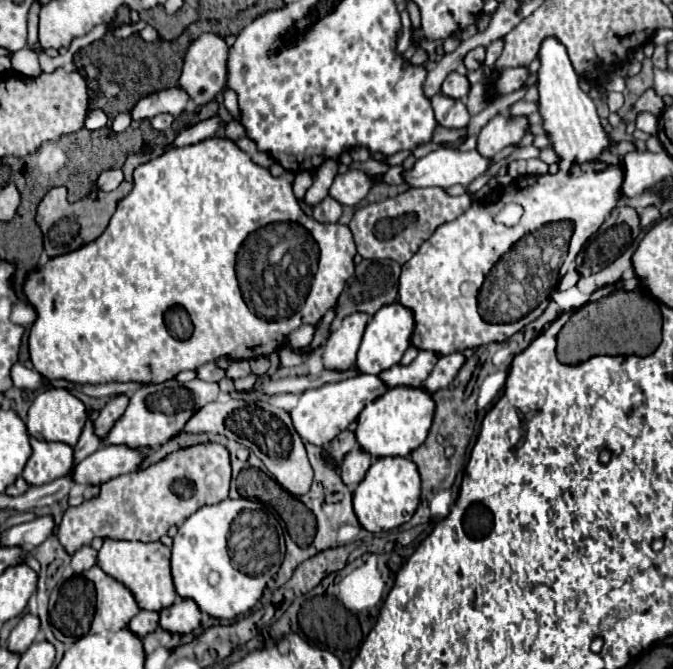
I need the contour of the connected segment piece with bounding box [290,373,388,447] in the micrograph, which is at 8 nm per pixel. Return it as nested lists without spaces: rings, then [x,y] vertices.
[[[354,375],[336,383],[326,383],[318,389],[308,389],[300,395],[298,405],[290,411],[292,421],[296,431],[302,435],[304,441],[314,443],[318,447],[328,445],[338,433],[342,433],[352,421],[356,421],[356,417],[360,415],[360,411],[364,409],[364,405],[368,401],[374,401],[378,397],[382,397],[388,391],[388,387],[384,385],[384,381],[378,375]]]

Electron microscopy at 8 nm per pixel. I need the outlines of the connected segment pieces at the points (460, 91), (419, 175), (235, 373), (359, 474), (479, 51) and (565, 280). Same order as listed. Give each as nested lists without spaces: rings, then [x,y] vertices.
[[[458,71],[450,73],[442,85],[442,93],[450,95],[452,99],[462,99],[468,95],[468,91],[470,91],[470,81],[464,73],[458,73]]]
[[[438,149],[418,159],[404,179],[412,187],[452,187],[456,183],[468,187],[476,177],[486,173],[490,159],[482,159],[478,151]]]
[[[240,359],[232,361],[231,365],[226,369],[226,376],[231,379],[240,379],[248,376],[251,368],[248,360]]]
[[[356,447],[354,451],[350,451],[350,455],[346,455],[346,459],[342,461],[342,481],[354,489],[366,475],[366,471],[372,465],[372,457],[368,453],[364,453],[360,447]]]
[[[476,47],[476,49],[472,49],[472,51],[464,57],[464,67],[466,67],[468,71],[474,71],[474,69],[482,67],[482,63],[484,63],[484,55],[486,55],[486,49],[484,49],[484,47]]]
[[[573,270],[571,273],[566,273],[560,280],[557,286],[557,289],[560,291],[567,290],[577,284],[581,275],[576,271]]]

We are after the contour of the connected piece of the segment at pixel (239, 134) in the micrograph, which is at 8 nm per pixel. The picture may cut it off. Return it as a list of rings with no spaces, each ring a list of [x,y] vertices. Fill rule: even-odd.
[[[234,119],[225,124],[225,136],[233,141],[237,141],[245,137],[244,127],[238,120]]]

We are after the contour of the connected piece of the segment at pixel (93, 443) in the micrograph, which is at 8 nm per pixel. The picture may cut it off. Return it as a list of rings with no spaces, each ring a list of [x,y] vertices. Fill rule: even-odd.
[[[88,421],[86,427],[84,427],[84,431],[82,431],[82,435],[80,435],[78,445],[74,447],[74,463],[72,463],[72,469],[74,469],[84,457],[92,455],[98,447],[100,447],[100,443],[98,443],[98,439],[96,439],[96,435],[94,435],[92,421]]]

